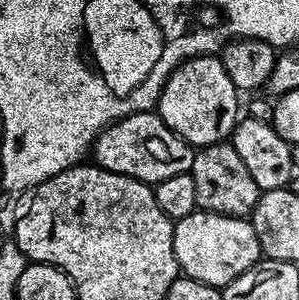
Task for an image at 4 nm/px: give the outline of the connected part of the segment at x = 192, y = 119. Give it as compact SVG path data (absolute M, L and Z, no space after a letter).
M196 55L185 59L169 74L155 111L180 139L187 141L190 147L200 149L224 143L232 136L239 122L237 98L238 89L231 85L231 77L227 77L221 58L217 55Z

